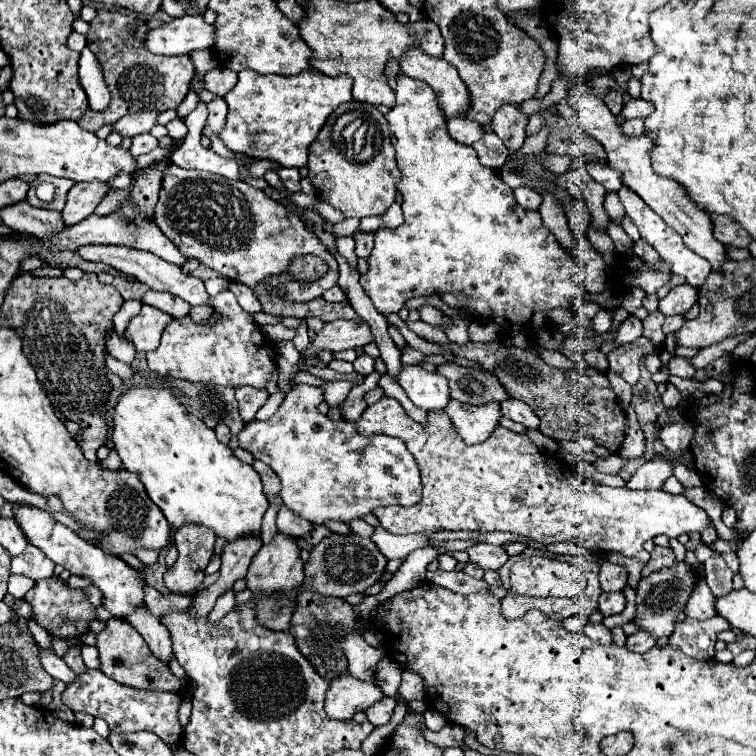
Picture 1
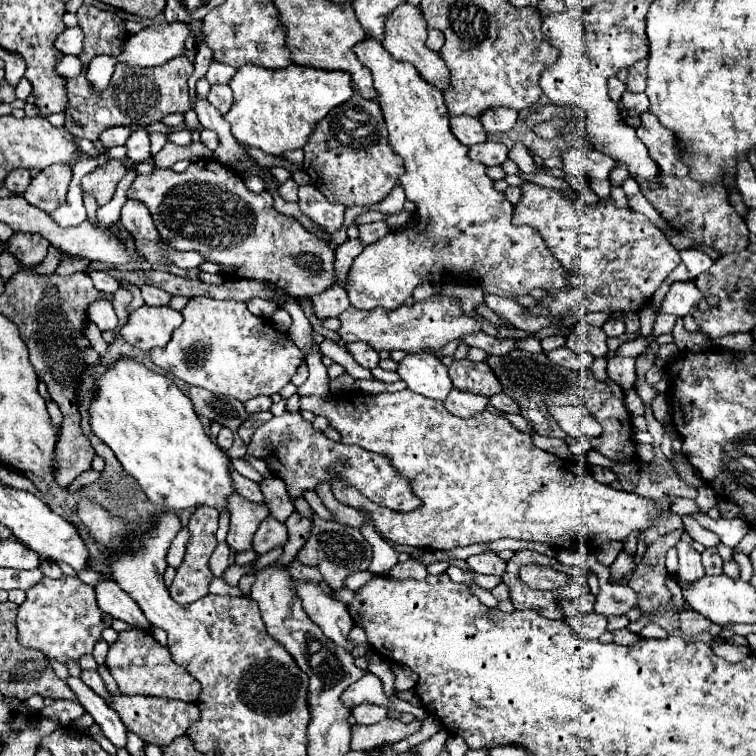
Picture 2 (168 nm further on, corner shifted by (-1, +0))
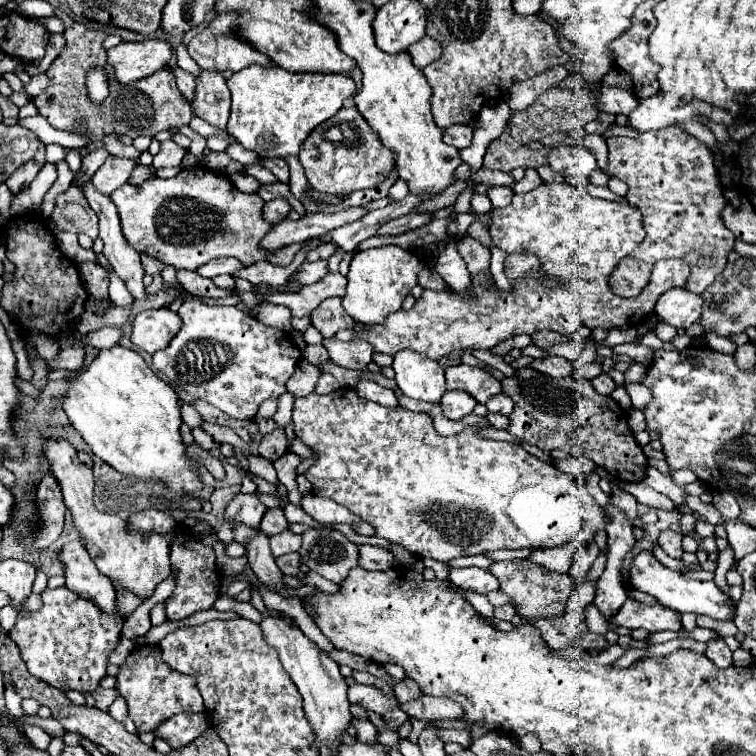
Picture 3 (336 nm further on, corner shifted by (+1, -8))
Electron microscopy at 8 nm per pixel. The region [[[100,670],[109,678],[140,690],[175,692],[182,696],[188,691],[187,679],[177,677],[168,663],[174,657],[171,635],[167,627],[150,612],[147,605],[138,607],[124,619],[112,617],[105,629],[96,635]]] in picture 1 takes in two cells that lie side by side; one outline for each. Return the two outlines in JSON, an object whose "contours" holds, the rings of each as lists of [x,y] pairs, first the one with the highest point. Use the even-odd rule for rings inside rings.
{"contours":[[[[147,605],[138,607],[130,615],[124,617],[125,622],[131,624],[141,637],[145,639],[156,659],[168,664],[174,657],[171,635],[167,627],[150,612]]],[[[112,617],[106,622],[105,629],[98,632],[96,636],[100,670],[109,678],[119,682],[119,684],[140,690],[158,690],[186,695],[188,691],[187,679],[177,677],[168,664],[156,659],[141,634],[124,619]]]]}

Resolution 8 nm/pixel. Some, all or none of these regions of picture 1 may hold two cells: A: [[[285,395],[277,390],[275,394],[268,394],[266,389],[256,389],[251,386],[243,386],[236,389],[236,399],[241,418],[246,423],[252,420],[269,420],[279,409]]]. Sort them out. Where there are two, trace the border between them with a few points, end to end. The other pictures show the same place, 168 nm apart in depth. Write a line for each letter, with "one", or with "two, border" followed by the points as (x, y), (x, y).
A: two, border (269, 394), (255, 413), (255, 418)

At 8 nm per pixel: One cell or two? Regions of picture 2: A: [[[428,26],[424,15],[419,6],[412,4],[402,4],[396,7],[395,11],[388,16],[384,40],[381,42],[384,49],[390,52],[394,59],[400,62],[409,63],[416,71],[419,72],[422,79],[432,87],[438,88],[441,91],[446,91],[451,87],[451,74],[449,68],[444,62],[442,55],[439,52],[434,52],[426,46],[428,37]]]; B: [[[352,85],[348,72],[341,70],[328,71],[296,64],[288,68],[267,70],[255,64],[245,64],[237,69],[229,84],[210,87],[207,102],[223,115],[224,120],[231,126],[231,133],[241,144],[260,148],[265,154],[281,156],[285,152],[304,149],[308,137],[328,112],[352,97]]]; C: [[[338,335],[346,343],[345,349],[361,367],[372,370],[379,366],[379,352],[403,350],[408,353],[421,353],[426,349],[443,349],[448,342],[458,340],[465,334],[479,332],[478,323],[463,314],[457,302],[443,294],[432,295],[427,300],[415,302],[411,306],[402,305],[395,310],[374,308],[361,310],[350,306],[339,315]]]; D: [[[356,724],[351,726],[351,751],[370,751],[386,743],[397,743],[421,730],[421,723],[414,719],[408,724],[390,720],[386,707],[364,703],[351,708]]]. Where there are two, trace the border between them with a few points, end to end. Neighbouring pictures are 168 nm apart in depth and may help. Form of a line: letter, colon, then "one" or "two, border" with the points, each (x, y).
A: one
B: two, border (229, 84), (232, 92), (232, 103), (229, 110), (223, 115)
C: two, border (346, 345), (350, 342), (365, 342), (378, 352)
D: two, border (386, 717), (369, 724), (357, 723)

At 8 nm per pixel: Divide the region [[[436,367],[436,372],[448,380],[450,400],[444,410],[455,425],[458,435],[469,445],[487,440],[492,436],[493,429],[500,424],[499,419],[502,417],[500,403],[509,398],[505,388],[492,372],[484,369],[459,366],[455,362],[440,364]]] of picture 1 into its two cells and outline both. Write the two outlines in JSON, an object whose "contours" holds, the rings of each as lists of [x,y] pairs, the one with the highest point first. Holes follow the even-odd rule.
{"contours":[[[[455,362],[436,366],[440,375],[448,380],[450,399],[463,404],[487,404],[507,400],[509,395],[499,380],[487,370],[459,366]]],[[[450,399],[444,410],[458,435],[469,445],[479,444],[492,436],[491,432],[500,424],[502,417],[500,403],[495,401],[473,405]]]]}

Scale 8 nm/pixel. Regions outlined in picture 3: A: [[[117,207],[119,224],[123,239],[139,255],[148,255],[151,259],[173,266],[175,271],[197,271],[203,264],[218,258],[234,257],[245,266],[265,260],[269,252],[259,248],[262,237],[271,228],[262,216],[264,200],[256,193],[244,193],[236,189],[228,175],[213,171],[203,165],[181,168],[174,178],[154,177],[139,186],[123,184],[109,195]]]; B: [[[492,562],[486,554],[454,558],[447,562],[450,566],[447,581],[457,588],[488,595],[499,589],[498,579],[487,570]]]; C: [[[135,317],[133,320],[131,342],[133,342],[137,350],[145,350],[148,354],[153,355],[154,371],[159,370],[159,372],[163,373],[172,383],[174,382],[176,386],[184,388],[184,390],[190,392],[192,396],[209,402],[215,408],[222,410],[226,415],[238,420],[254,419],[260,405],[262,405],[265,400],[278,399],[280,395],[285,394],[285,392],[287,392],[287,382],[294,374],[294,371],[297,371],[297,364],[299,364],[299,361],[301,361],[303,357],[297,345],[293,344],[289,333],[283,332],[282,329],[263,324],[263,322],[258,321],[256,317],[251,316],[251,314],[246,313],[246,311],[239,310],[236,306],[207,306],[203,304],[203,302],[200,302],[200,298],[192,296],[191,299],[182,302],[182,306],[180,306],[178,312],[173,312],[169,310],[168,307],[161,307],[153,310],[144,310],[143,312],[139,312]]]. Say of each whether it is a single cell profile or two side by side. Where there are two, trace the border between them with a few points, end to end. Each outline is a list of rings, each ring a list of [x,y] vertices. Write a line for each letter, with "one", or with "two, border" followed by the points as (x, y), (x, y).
A: one
B: two, border (450, 569), (475, 566), (486, 570)
C: two, border (177, 312), (182, 323), (180, 328), (167, 345), (153, 355)

